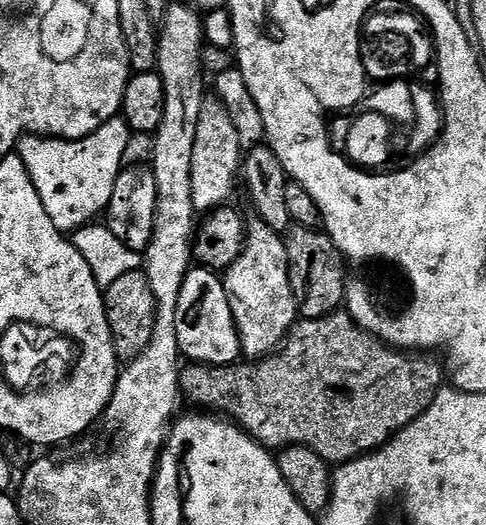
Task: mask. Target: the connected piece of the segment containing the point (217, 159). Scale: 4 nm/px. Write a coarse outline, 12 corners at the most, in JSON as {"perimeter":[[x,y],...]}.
{"perimeter":[[215,96],[193,126],[192,198],[207,214],[228,199],[243,144]]}

